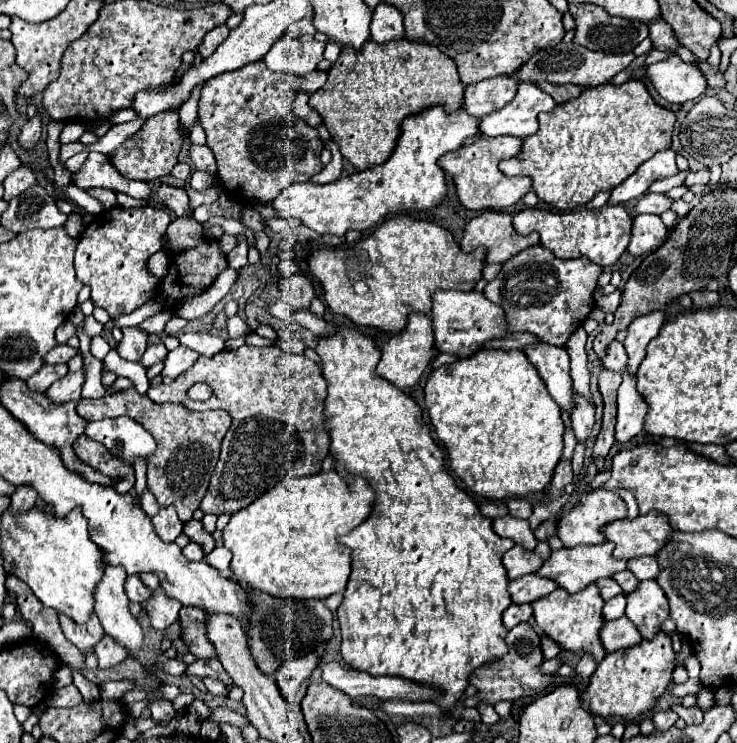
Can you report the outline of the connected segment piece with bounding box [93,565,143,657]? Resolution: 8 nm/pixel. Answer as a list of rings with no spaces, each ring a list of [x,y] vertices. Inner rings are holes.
[[[105,565],[101,581],[93,589],[93,609],[105,633],[123,643],[129,651],[129,657],[135,657],[135,653],[143,645],[143,631],[137,619],[129,613],[129,599],[123,589],[125,579],[127,573],[123,571],[123,567]]]

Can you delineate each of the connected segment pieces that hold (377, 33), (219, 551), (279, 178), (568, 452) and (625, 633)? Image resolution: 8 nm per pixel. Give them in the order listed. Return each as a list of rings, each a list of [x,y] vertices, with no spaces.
[[[379,3],[373,9],[373,19],[371,19],[371,39],[375,43],[385,43],[389,39],[399,39],[403,37],[403,15],[399,9],[395,9],[391,3]]]
[[[215,547],[207,559],[205,559],[211,567],[223,571],[223,573],[229,573],[229,563],[231,563],[231,551],[225,549],[225,547]]]
[[[257,61],[217,75],[203,85],[197,113],[207,133],[207,145],[217,159],[219,181],[231,199],[269,203],[291,183],[309,181],[323,169],[319,161],[323,141],[317,129],[307,127],[293,113],[293,99],[300,90],[316,92],[327,76],[327,72],[315,70],[297,78],[291,73],[275,73],[267,69],[265,61]]]
[[[571,425],[565,427],[563,439],[564,439],[563,457],[565,457],[565,459],[571,460],[575,446],[578,443]]]
[[[621,617],[621,619],[605,623],[601,627],[599,639],[603,643],[603,649],[607,653],[613,653],[613,651],[637,645],[641,641],[641,635],[639,635],[637,627],[627,617]]]

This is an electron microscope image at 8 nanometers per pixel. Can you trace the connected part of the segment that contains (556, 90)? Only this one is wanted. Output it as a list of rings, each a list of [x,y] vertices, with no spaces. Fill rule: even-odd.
[[[537,83],[539,89],[543,89],[547,95],[551,95],[555,99],[555,103],[563,103],[569,99],[579,97],[581,87],[579,85],[555,85],[555,83]]]

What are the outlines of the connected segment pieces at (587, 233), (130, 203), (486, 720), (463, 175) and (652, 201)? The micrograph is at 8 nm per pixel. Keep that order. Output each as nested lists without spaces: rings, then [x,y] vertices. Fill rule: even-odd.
[[[603,205],[601,209],[587,209],[577,207],[575,211],[555,213],[547,209],[523,209],[513,217],[513,227],[519,235],[539,233],[541,245],[555,253],[559,259],[573,259],[573,257],[589,257],[593,263],[601,267],[611,267],[615,261],[625,253],[627,239],[631,235],[631,217],[623,205]]]
[[[117,193],[117,205],[119,207],[133,207],[133,209],[137,209],[137,207],[145,207],[145,205],[149,205],[147,201],[139,201],[139,199],[133,199],[133,197],[129,197],[129,195],[125,195],[125,193]]]
[[[481,702],[477,707],[481,707],[477,709],[482,715],[481,721],[484,724],[493,725],[501,719],[500,716],[497,714],[497,712],[494,710],[494,707],[492,705],[489,705],[486,702]],[[483,707],[488,707],[488,708],[483,708]]]
[[[479,137],[471,145],[463,145],[457,151],[449,151],[439,159],[439,167],[453,177],[457,197],[465,209],[507,209],[515,205],[525,193],[531,191],[531,181],[525,177],[505,177],[499,171],[499,161],[511,159],[521,151],[523,141],[515,137]]]
[[[647,193],[639,199],[639,203],[635,205],[635,213],[653,213],[653,215],[661,215],[663,211],[667,211],[671,207],[671,199],[665,197],[663,193]]]

